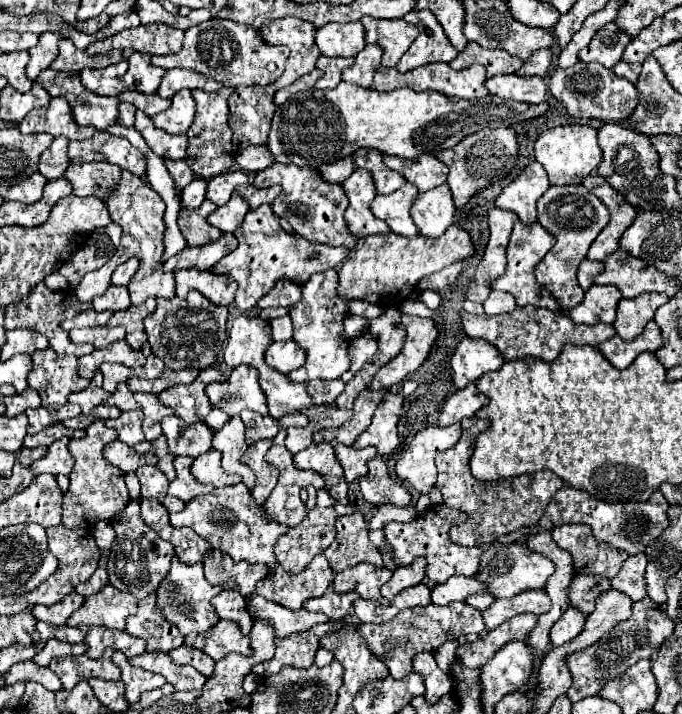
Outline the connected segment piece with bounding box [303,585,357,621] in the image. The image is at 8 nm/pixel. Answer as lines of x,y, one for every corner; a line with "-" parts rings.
333,585
329,587
329,591
317,599
307,599
303,603
303,607
307,611
321,611
325,613
331,621
341,621
349,615
353,601
357,599
357,593
335,593

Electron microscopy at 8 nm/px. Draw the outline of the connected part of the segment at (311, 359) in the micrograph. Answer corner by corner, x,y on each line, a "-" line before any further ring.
327,269
309,277
307,283
301,285
303,293
297,305
289,309
289,317
293,321
293,339
301,349
305,349
305,365
287,373
293,383
307,383
311,379
339,379
345,371
349,371
347,357
347,337
343,331
343,317
347,315
347,303
337,297
337,271

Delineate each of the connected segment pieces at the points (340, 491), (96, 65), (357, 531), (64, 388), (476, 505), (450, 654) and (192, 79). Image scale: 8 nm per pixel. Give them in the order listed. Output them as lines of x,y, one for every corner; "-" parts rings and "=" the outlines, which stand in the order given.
311,443
301,453
293,455
297,469
313,469
323,475
329,495
335,501
347,501
347,483
343,477
343,467
337,461
335,449
331,443
=
61,39
59,41
59,55
57,59
51,63
53,69
57,71
67,71
67,73
81,73
83,69
103,69
109,65
109,59
113,55
119,55
119,61
129,59
129,55
133,53
133,49
123,49
123,51
111,51
105,55
87,55
81,49
75,49
75,45
69,39
=
361,513
337,517
337,537
323,551
331,569
335,573
345,571
357,563
371,563
375,567
383,567
381,553
369,541
369,529
=
49,347
49,349
35,351
31,357
33,357
33,369
31,369
27,381
29,381
29,387
41,395
43,407
65,405
73,391
83,391
89,385
89,379
83,379
77,375
77,357
73,357
73,355
61,357
=
469,417
469,419
463,419
461,425
463,425
463,437
457,441
457,445
441,451
435,457
437,471
439,471
435,485
443,493
445,505
469,515
461,527
449,531
451,541
463,547
475,547
475,545
493,543
499,535
505,535
509,531
517,531
523,527
525,529
535,527
541,513
545,511
545,505
549,503
549,497
553,497
553,493
563,487
563,481
551,471
537,471
537,473
509,479
509,483
505,483
505,489
501,489
501,485
487,485
475,479
469,469
469,459
473,453
473,439
485,431
490,426
490,422
=
447,641
443,643
437,651
435,651
435,659
437,659
437,665
443,669
443,671
449,671
449,665
455,661
455,649
459,647
459,641
=
169,69
163,75
163,81
157,89
161,97
173,97
181,89
203,89
203,91
217,91
221,89
221,83
209,81
205,75
197,71
187,71
187,69

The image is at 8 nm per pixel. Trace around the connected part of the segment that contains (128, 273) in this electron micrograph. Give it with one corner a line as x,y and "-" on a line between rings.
133,257
133,259
125,261
123,265
119,265
119,267
115,269
111,283
113,283
113,285
129,285
129,281
131,281
133,275
137,273
137,269
139,269
139,259

